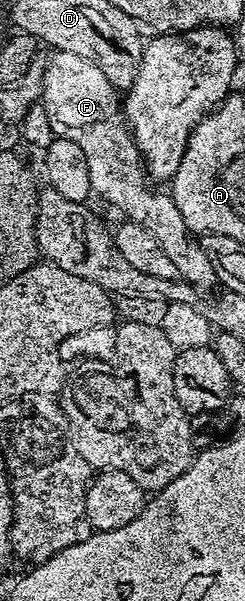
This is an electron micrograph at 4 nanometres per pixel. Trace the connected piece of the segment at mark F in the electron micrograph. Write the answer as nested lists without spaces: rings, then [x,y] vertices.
[[[58,51],[50,54],[51,62],[43,69],[41,76],[41,104],[45,114],[49,117],[49,125],[55,137],[69,139],[69,143],[77,143],[81,147],[81,152],[85,154],[85,163],[89,163],[89,183],[92,194],[103,201],[108,201],[115,209],[120,209],[122,215],[128,221],[136,221],[141,227],[145,227],[161,243],[165,255],[169,255],[169,260],[173,262],[176,274],[182,280],[189,282],[197,291],[203,289],[216,288],[219,285],[219,276],[209,263],[209,255],[205,255],[202,244],[193,236],[187,228],[185,219],[181,219],[181,211],[177,211],[175,200],[170,192],[163,193],[153,184],[149,176],[148,166],[143,160],[143,154],[135,146],[135,138],[131,136],[131,126],[127,124],[127,118],[123,116],[121,108],[121,97],[105,79],[105,75],[89,59],[81,59],[81,55],[72,53],[60,53]]]

